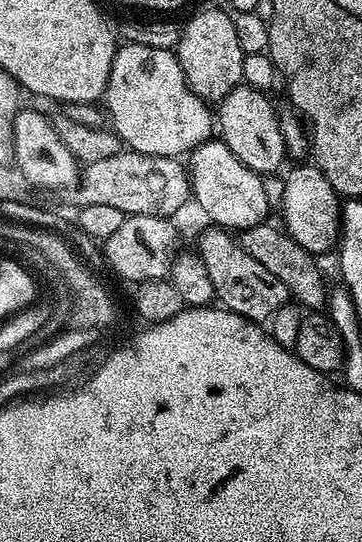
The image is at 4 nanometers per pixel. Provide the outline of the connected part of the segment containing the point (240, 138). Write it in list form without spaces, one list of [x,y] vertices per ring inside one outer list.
[[[241,84],[217,103],[217,134],[224,144],[257,175],[274,175],[283,158],[288,157],[285,140],[282,138],[280,115],[268,95],[262,90]]]

